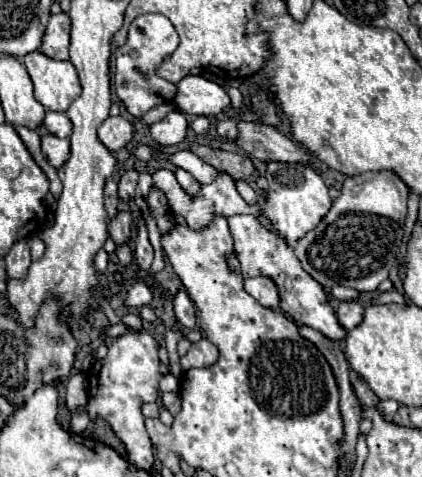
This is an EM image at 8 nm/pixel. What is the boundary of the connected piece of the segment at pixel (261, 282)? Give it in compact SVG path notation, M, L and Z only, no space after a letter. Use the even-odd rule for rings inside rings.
M243 276L243 288L265 308L279 308L279 292L277 284L269 276Z

